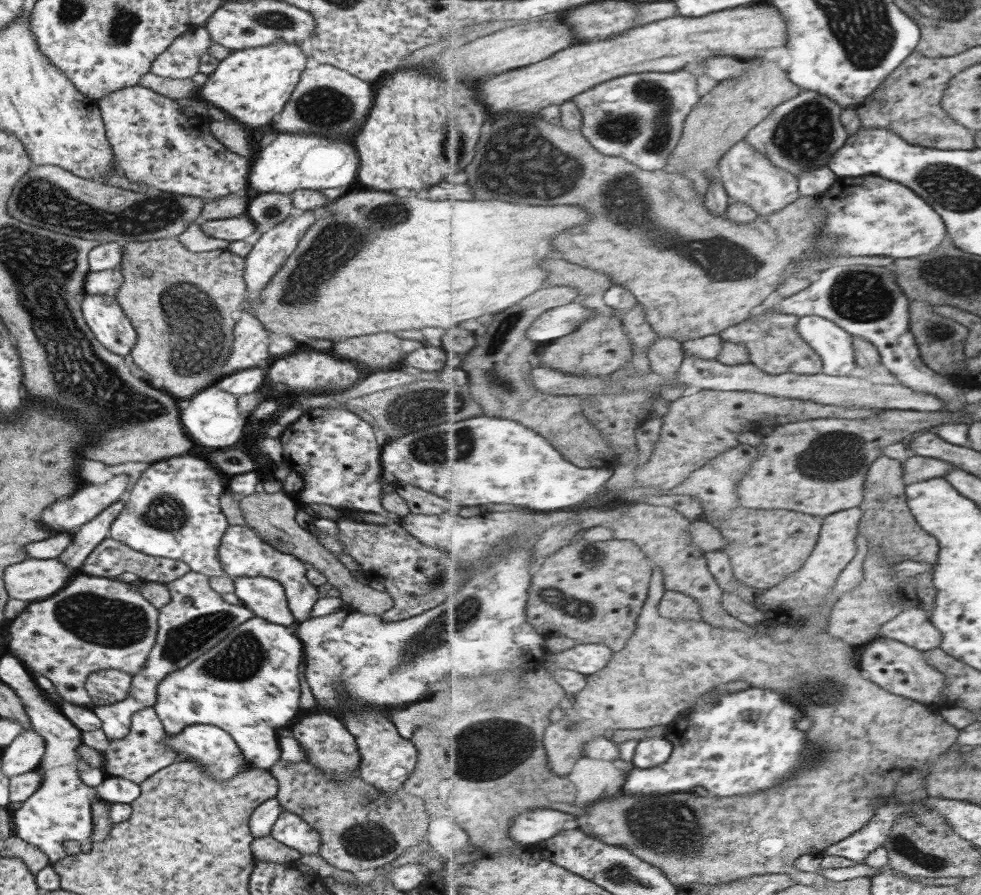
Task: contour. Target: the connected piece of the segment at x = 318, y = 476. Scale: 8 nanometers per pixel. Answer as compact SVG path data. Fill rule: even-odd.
M339 408L310 409L296 422L285 426L281 432L283 462L299 475L303 481L299 491L299 504L324 504L339 510L356 510L381 515L399 523L393 512L383 510L380 505L381 471L380 449L375 443L374 429L347 410ZM291 452L291 458L287 458Z

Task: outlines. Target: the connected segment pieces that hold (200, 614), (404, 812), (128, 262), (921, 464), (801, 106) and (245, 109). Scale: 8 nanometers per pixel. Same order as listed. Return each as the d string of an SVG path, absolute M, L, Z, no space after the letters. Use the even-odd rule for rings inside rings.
M190 570L165 585L170 599L167 604L158 608L155 644L150 648L139 672L130 678L127 696L118 703L91 706L101 721L100 729L108 739L123 738L127 734L131 715L155 704L156 686L167 674L189 664L224 639L236 626L254 616L243 604L231 605L223 601L219 593L211 590L208 577L203 574Z
M279 760L268 772L277 782L276 799L282 806L282 810L295 814L311 826L312 830L319 833L320 845L317 854L336 869L353 873L356 869L367 870L367 868L385 866L406 848L419 844L427 831L437 831L434 823L427 816L422 798L407 794L402 786L397 788L393 794L381 794L373 786L365 784L358 775L345 784L335 782L331 776L325 776L319 768L305 761L293 764Z
M176 238L124 242L118 272L123 282L113 296L133 325L136 342L129 356L132 368L145 376L151 386L163 390L175 398L189 398L193 392L217 382L218 370L224 365L233 344L235 316L244 303L244 257L225 249L205 252L188 251Z
M909 457L903 461L904 481L907 485L937 477L957 468L952 462L931 457Z
M803 90L799 96L779 105L761 124L746 136L758 151L764 152L778 167L791 171L799 178L803 172L829 165L843 146L849 144L847 130L841 122L844 106L835 99L815 91Z
M275 41L265 46L230 51L227 57L219 60L215 71L207 74L205 84L198 87L196 98L222 110L227 116L253 131L271 122L283 108L305 69L307 59L297 43Z

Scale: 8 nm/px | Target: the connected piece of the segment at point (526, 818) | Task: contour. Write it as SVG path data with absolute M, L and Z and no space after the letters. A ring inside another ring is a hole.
M536 808L515 818L511 836L520 844L537 846L563 830L579 829L576 816L559 810Z

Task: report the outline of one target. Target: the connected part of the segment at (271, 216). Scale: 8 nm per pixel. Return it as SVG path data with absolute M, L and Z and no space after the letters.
M257 193L248 202L245 214L254 222L258 230L269 229L291 214L293 205L290 195L283 193Z

